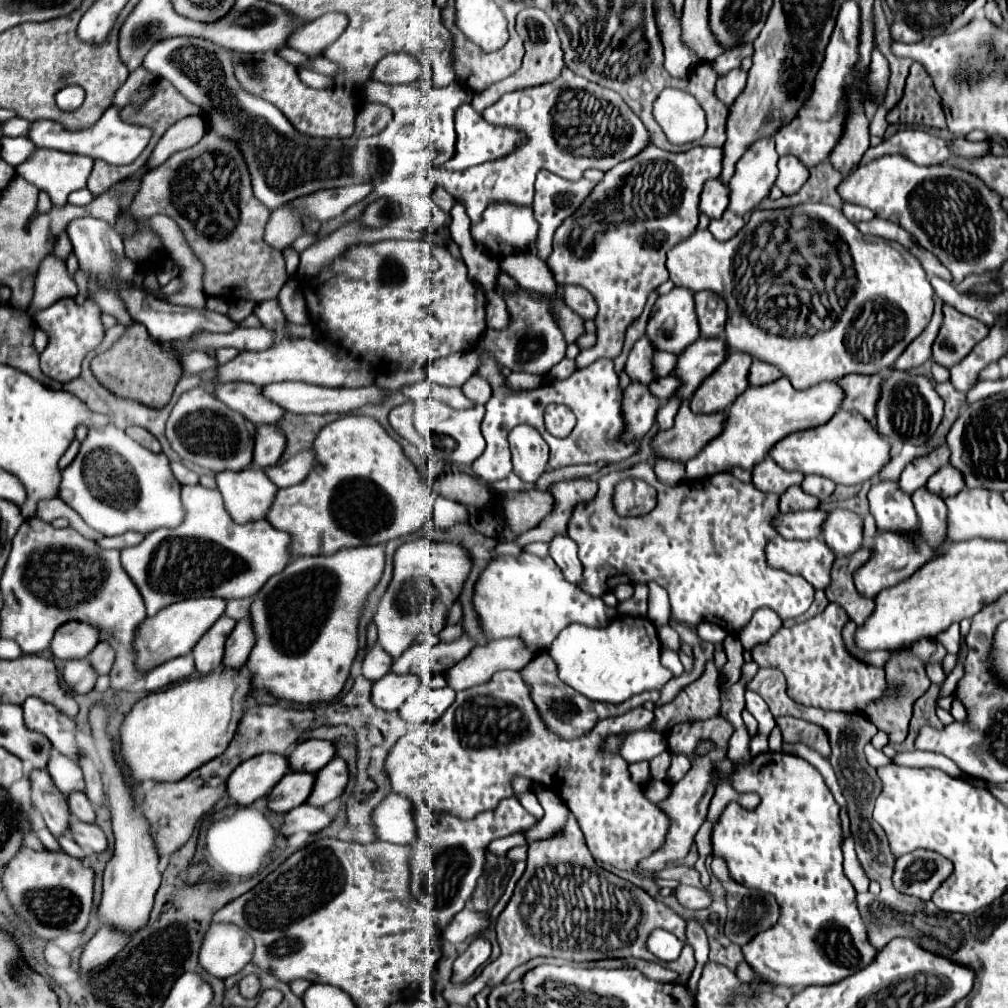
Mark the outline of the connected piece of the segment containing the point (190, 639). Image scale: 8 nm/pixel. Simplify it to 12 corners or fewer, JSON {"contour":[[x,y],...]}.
{"contour":[[199,597],[147,617],[135,639],[147,673],[191,653],[227,601]]}

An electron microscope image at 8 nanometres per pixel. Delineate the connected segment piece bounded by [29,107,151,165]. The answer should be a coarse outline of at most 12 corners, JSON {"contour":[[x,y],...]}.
{"contour":[[109,107],[89,129],[35,121],[37,147],[113,165],[133,163],[151,129],[121,121]]}

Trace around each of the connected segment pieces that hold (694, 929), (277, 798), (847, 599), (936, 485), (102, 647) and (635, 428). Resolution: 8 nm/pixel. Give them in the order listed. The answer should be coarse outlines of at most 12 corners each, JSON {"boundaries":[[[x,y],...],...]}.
{"boundaries":[[[685,919],[685,943],[693,947],[696,966],[687,985],[693,998],[709,959],[705,927]],[[287,773],[269,793],[269,809],[287,813],[303,805],[315,773]],[[871,549],[835,559],[829,601],[841,605],[859,627],[875,601],[857,593],[853,573],[871,557]],[[955,467],[939,469],[925,487],[947,499],[965,489]],[[101,641],[87,659],[97,675],[107,675],[115,649]],[[631,383],[623,397],[623,439],[649,433],[659,399],[643,383]]]}

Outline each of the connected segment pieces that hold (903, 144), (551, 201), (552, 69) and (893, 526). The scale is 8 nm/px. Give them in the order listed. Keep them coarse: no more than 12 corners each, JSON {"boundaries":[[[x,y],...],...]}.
{"boundaries":[[[907,129],[871,147],[861,163],[903,153],[917,165],[941,165],[949,141]],[[549,171],[535,181],[535,255],[547,259],[555,229],[591,195],[587,179]],[[541,9],[517,15],[521,69],[471,105],[483,113],[509,91],[551,83],[565,67],[553,21]],[[873,481],[869,505],[879,529],[915,533],[911,497],[897,481]]]}

